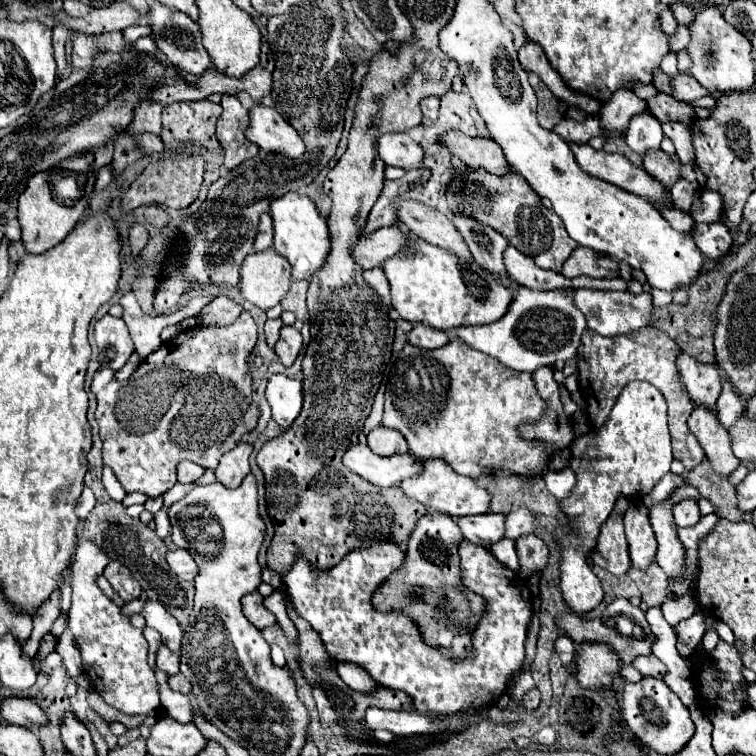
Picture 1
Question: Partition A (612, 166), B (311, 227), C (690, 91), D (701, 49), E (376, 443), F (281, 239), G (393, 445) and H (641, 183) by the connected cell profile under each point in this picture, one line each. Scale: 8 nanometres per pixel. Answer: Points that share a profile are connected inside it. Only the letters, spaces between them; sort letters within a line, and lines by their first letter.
A H
B F
C
D
E G

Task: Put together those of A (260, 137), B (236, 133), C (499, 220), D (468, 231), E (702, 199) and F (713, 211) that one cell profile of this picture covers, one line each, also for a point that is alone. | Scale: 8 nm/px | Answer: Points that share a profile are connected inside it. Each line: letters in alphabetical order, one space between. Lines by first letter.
A
B
C
D
E F

